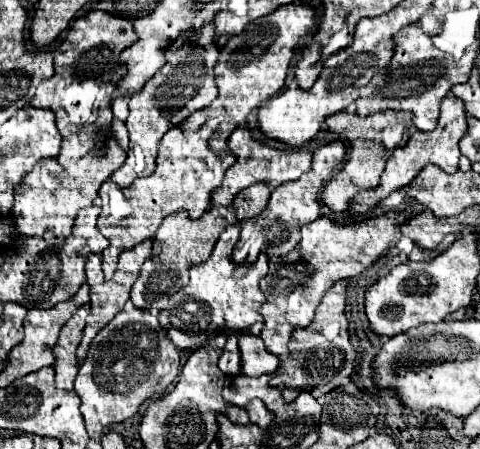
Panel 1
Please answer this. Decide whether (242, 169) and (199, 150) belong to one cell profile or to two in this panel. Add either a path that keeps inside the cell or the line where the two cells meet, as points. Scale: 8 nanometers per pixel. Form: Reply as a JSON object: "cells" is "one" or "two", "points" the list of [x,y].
{"cells":"two","points":[[213,206],[211,203],[213,192],[221,187],[225,172],[234,164],[234,161],[237,161],[237,157],[228,149]]}

